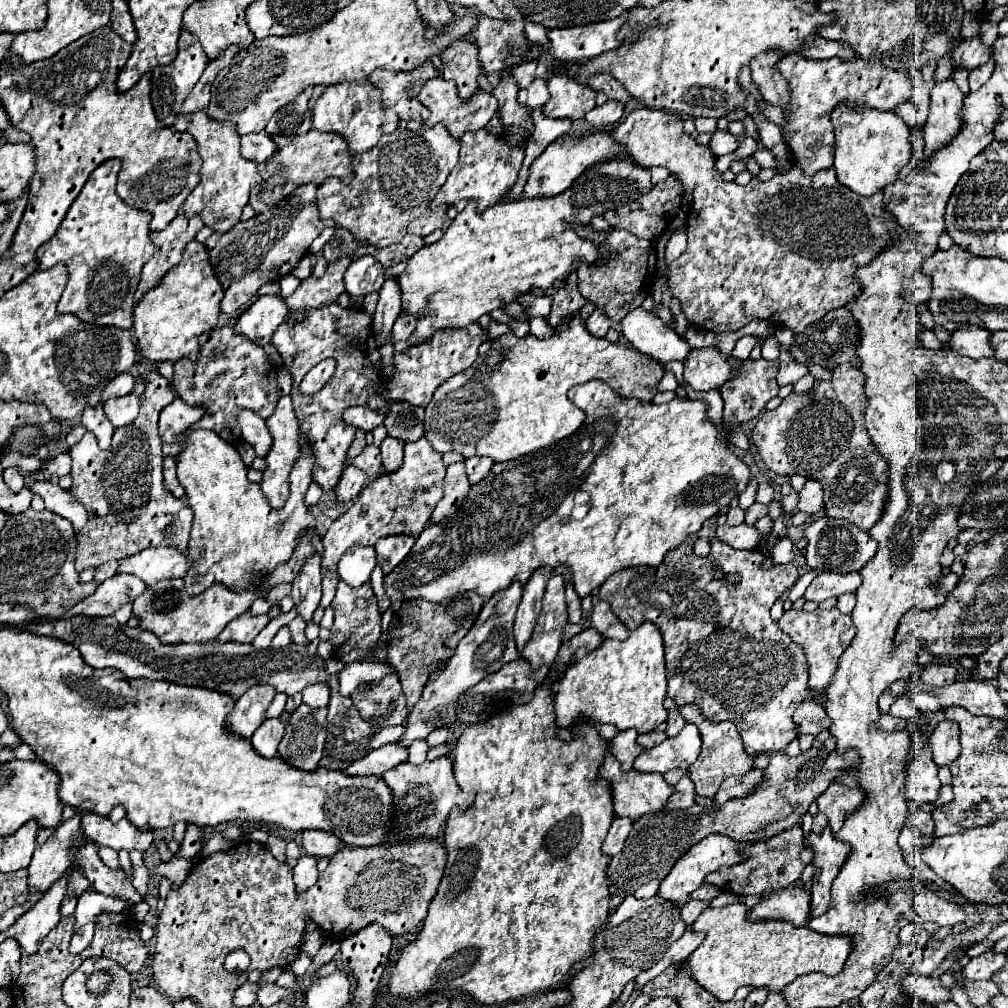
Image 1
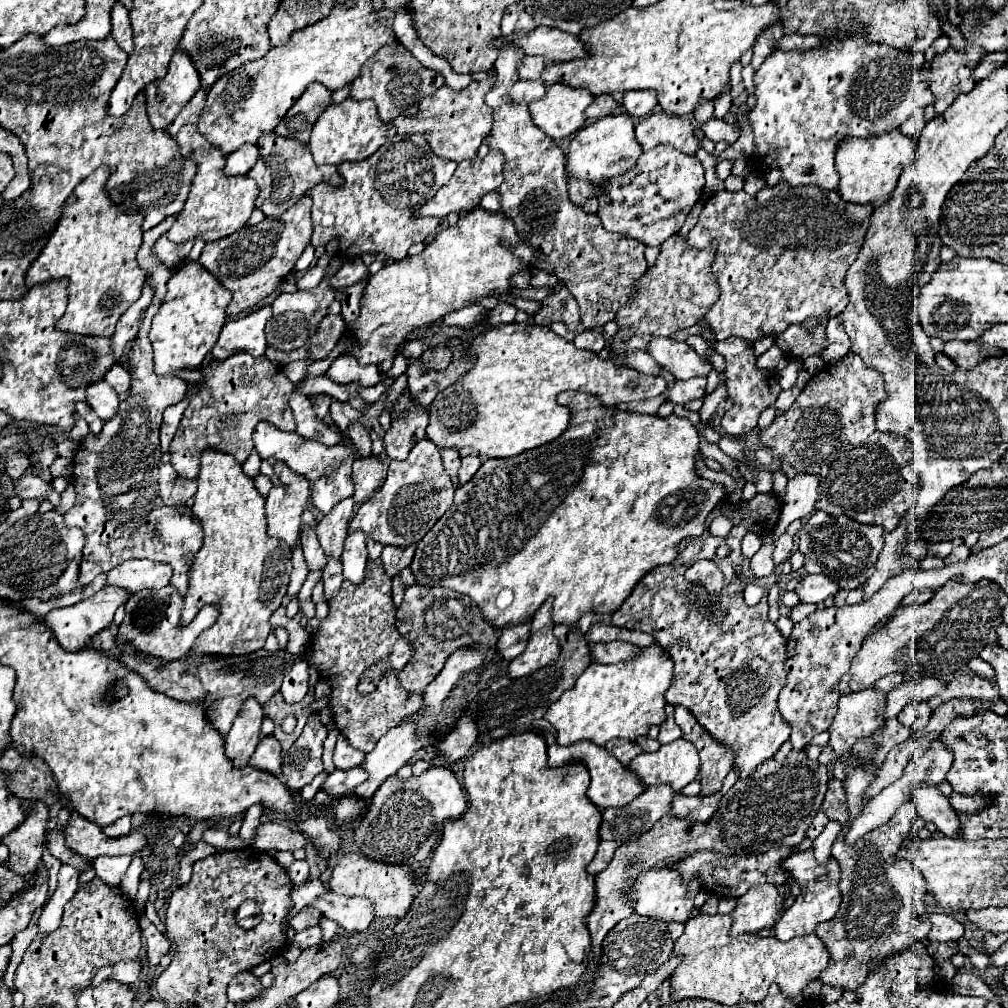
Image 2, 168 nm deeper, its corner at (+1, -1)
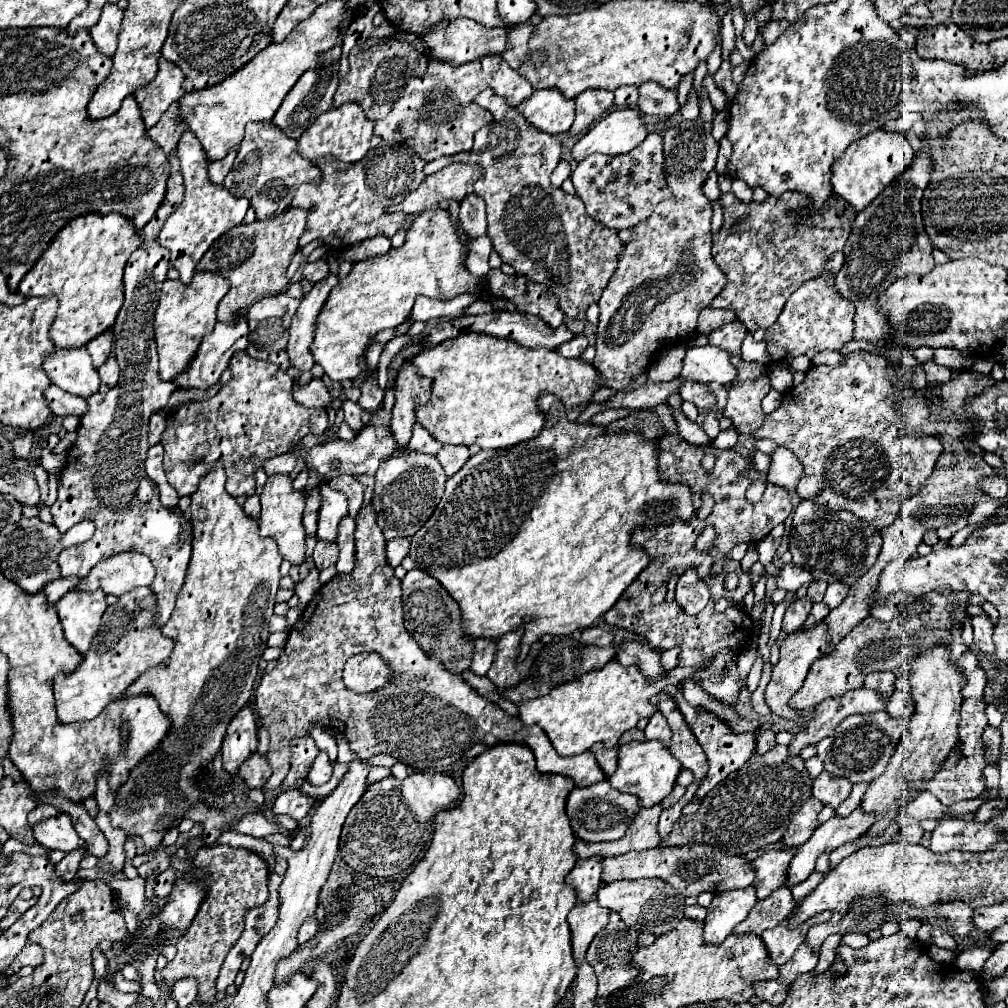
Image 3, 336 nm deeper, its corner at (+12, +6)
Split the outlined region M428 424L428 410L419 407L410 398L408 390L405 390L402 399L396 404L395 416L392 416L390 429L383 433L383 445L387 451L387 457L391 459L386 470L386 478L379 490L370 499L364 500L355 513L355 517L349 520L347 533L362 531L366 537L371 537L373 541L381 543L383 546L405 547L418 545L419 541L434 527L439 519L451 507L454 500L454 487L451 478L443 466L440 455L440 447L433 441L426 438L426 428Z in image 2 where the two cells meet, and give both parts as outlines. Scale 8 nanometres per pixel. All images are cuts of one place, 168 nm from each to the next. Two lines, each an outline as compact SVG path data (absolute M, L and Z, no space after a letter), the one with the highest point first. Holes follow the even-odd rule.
M405 390L402 399L396 404L395 416L392 416L390 429L383 433L383 445L387 457L403 461L420 439L426 438L428 410L419 407Z
M429 438L420 439L403 461L391 460L385 470L384 483L370 499L360 504L355 517L349 520L347 533L362 531L383 546L418 545L454 500L454 487L443 466L440 447Z

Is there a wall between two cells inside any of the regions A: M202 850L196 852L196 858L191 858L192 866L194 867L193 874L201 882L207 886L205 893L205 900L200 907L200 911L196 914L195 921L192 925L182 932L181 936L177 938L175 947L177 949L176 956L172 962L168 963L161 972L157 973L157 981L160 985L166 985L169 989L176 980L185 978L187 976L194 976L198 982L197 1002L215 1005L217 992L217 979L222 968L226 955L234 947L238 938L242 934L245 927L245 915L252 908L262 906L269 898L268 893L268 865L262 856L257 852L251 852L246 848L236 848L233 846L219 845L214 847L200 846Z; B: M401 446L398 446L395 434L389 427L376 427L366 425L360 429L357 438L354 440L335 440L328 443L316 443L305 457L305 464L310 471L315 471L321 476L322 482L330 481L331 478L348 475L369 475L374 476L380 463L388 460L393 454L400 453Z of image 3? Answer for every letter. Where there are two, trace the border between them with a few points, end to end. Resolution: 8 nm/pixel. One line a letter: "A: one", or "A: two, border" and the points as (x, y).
A: one
B: one

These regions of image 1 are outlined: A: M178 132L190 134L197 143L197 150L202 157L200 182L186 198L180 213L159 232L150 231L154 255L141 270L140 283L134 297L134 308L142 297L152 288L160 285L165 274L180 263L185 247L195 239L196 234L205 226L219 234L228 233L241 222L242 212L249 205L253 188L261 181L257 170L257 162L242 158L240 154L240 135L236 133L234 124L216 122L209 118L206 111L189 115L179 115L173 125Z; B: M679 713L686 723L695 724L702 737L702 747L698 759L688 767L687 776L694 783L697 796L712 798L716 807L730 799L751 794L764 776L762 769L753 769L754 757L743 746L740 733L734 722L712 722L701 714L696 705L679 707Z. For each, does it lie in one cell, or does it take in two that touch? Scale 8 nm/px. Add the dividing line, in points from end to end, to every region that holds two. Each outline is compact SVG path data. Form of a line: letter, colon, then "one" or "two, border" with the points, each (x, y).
A: two, border (180, 213), (187, 217), (198, 216), (204, 224)
B: two, border (752, 769), (737, 776), (728, 776), (719, 785), (712, 797)

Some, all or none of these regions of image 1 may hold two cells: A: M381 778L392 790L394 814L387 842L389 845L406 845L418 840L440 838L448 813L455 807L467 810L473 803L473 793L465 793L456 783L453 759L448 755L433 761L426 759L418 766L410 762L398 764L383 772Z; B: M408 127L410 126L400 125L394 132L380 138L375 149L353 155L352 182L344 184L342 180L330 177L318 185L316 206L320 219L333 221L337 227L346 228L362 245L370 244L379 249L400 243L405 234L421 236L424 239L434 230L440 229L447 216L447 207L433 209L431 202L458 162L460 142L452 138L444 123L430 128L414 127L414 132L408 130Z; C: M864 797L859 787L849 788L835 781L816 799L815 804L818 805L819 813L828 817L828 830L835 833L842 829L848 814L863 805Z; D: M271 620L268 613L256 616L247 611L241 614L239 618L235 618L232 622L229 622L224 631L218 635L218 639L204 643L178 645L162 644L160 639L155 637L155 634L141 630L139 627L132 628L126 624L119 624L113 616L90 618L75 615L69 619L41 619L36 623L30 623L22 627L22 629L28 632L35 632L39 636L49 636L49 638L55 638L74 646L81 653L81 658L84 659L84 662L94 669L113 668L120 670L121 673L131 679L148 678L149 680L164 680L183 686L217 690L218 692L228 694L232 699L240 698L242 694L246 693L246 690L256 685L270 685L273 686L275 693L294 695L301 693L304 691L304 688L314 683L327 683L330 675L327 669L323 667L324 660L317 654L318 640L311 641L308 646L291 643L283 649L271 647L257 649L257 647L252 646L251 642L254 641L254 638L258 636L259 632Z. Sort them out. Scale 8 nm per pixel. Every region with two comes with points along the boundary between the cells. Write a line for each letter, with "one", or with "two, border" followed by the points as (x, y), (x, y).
A: one
B: one
C: one
D: two, border (217, 639), (220, 641), (232, 640), (250, 643)

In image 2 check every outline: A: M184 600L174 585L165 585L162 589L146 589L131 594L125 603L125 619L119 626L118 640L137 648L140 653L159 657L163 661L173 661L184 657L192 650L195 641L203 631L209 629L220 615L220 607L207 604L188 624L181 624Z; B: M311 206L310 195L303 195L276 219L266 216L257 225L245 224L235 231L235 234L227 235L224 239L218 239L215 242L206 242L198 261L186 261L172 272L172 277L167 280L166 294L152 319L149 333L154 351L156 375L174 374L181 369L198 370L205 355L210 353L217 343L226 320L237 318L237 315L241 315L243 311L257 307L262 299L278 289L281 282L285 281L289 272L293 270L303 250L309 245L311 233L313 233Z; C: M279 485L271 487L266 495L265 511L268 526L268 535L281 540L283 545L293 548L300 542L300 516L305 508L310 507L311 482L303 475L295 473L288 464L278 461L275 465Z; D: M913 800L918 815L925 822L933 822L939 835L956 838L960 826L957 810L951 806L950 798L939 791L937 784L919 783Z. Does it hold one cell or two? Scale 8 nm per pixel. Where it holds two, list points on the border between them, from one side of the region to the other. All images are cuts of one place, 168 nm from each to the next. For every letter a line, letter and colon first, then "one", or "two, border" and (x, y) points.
A: one
B: two, border (197, 261), (230, 292), (231, 298), (225, 308), (225, 316), (227, 318)
C: one
D: one

